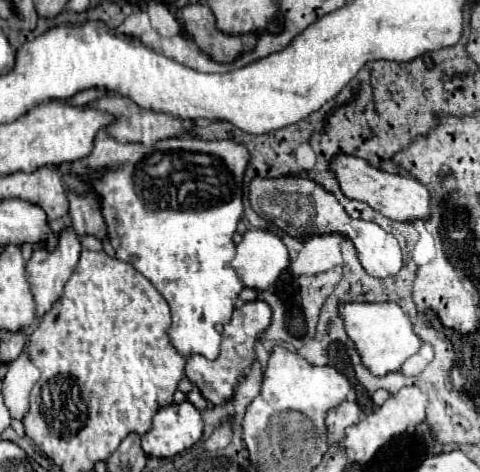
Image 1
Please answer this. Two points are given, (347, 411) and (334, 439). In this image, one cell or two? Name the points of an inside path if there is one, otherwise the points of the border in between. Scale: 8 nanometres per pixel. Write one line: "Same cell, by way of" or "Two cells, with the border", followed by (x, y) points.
Same cell, by way of (340, 424)

